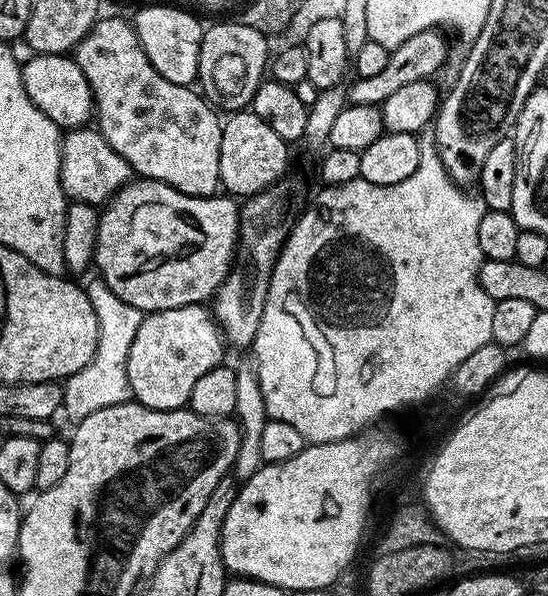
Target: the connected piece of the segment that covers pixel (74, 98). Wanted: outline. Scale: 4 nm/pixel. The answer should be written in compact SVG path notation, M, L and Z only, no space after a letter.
M33 53L24 58L21 74L23 75L23 91L27 91L27 99L47 115L63 131L88 126L94 120L93 92L87 83L87 75L79 67L79 63L64 53Z

